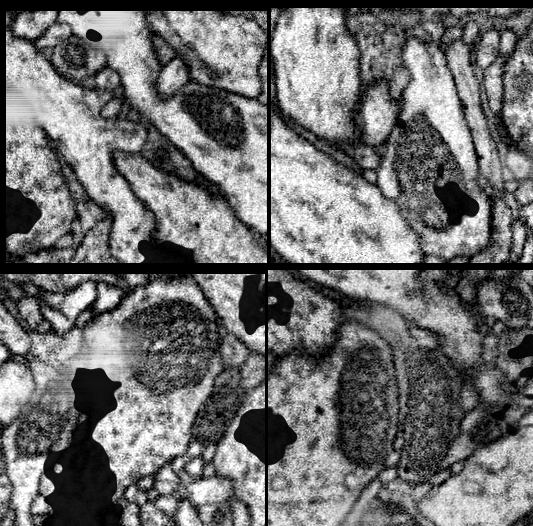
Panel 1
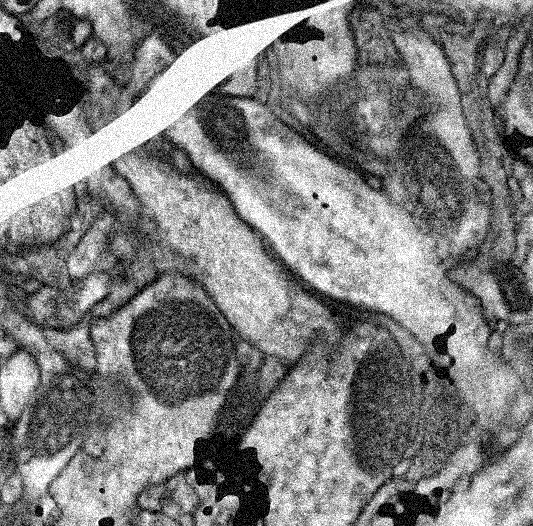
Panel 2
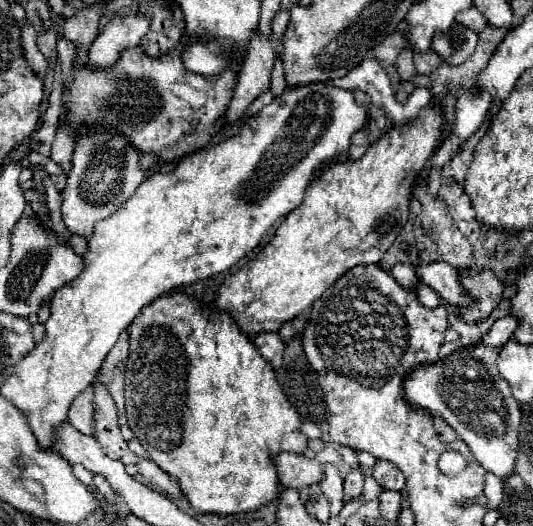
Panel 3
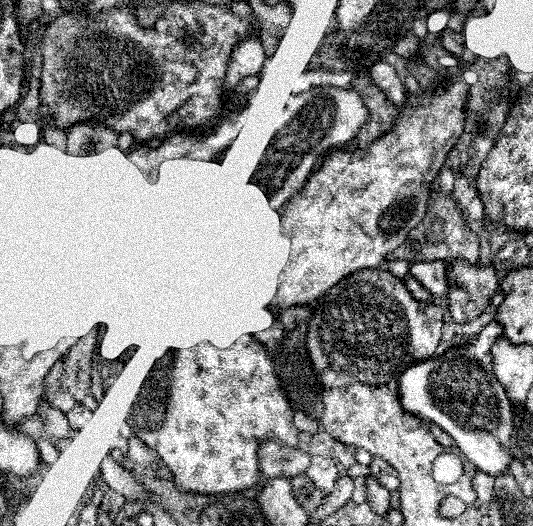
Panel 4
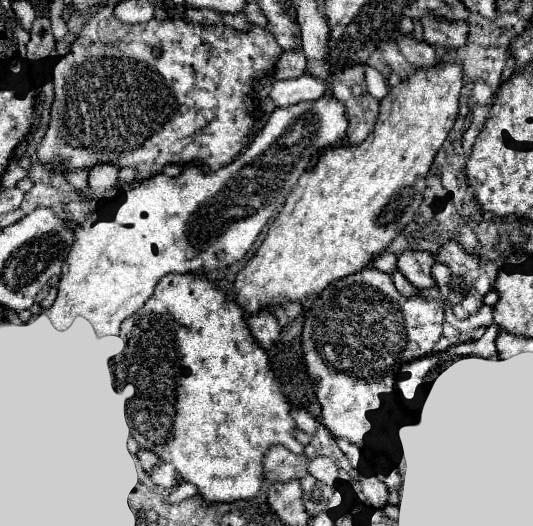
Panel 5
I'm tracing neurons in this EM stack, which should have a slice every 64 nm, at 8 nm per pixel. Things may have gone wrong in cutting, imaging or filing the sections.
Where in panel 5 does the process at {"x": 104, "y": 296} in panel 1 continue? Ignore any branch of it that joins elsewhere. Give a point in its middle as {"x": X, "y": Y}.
{"x": 385, "y": 262}

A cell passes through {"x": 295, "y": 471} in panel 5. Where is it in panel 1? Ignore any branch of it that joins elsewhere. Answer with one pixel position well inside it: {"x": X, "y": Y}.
{"x": 204, "y": 492}

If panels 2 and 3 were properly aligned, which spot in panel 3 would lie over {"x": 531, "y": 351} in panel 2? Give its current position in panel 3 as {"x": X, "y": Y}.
{"x": 5, "y": 344}

